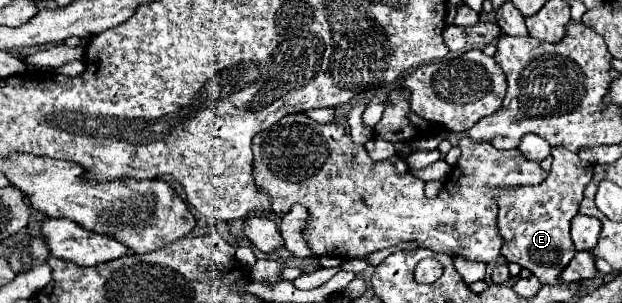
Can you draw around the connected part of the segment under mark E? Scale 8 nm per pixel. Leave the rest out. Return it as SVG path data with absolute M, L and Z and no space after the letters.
M552 146L552 156L554 156L554 162L552 162L550 176L542 184L518 186L514 190L492 190L492 194L496 194L496 202L500 208L498 228L506 240L506 244L502 246L502 256L508 262L516 262L522 268L528 268L542 284L558 284L560 270L564 270L564 266L576 254L574 244L570 240L570 220L578 214L578 206L582 202L584 188L588 186L588 182L592 180L592 174L594 174L592 164L582 162L574 152L564 150L564 146Z

